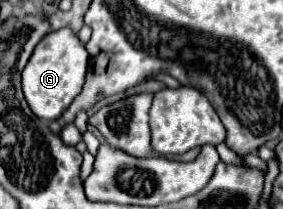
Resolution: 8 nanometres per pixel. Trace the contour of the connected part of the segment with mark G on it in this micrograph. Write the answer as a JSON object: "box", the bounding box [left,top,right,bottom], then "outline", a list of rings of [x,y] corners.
{"box":[23,29,89,121],"outline":[[[59,29],[45,35],[33,51],[27,67],[23,69],[23,93],[31,111],[45,121],[61,117],[71,101],[81,93],[87,75],[89,53],[71,29]]]}

